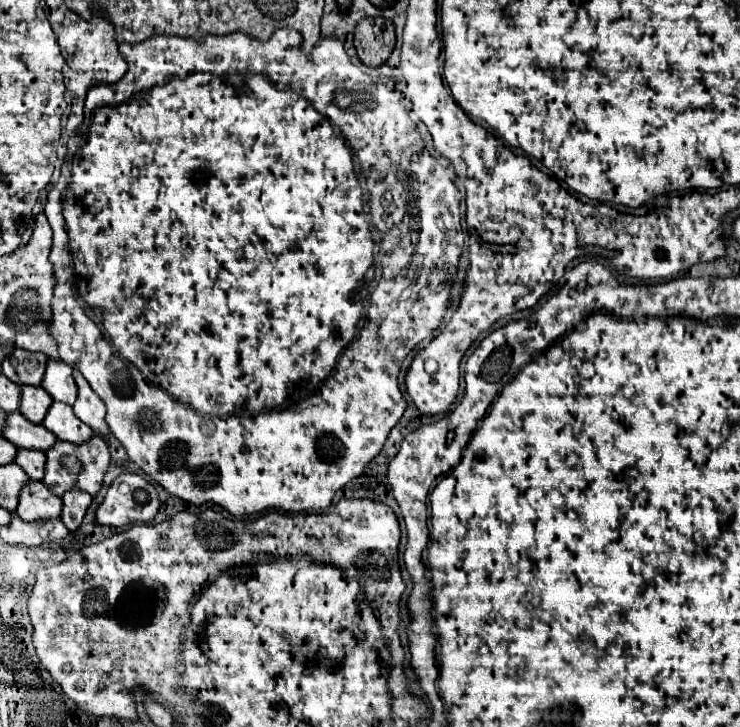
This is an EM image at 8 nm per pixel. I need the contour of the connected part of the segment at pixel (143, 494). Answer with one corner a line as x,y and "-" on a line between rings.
136,473
116,477
96,511
102,525
126,527
134,523
150,523
160,509
156,487

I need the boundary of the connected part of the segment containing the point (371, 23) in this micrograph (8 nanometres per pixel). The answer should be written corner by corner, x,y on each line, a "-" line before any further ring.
368,17
362,19
354,31
354,47
358,51
358,57
370,69
382,67
392,55
394,45
396,35
390,19

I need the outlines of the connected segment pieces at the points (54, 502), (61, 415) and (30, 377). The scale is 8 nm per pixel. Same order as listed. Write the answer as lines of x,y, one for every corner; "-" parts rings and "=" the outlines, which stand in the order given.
30,481
26,489
20,493
18,517
22,521
50,521
60,519
62,515
62,499
46,489
42,481
=
52,403
48,409
42,425
50,429
60,441
70,441
70,443
84,443
92,437
92,429
86,427
78,417
74,415
72,407
66,403
=
14,349
14,353
6,357
6,363
2,363
2,373
16,385
38,387
44,377
46,363
48,363
48,357
42,353

